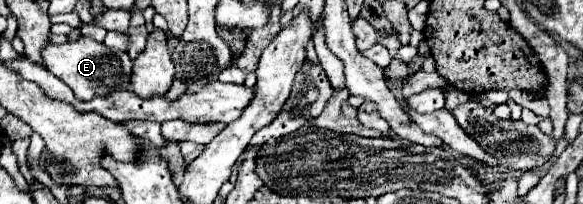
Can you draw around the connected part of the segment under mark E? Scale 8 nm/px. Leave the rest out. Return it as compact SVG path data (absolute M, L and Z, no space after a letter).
M79 37L77 41L67 41L61 45L47 43L41 49L43 67L51 71L55 77L59 77L65 85L69 85L77 99L89 101L95 95L115 93L121 89L131 89L129 75L131 75L131 59L125 51L121 51L121 57L115 59L113 55L107 55L107 47L91 37Z

